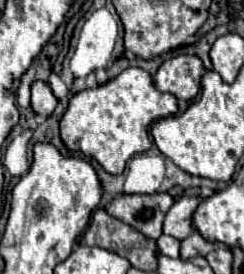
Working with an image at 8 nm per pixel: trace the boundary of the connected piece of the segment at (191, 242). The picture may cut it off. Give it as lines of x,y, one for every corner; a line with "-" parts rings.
197,232
189,234
189,238
181,240
181,254
179,258
195,258
195,256
207,256
211,250
217,250
221,244
211,244
207,240
203,240

